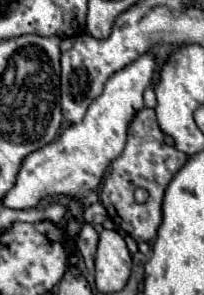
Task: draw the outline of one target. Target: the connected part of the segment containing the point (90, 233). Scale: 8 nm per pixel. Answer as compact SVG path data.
M83 223L83 229L81 229L79 237L75 239L75 243L77 243L77 251L79 251L83 263L85 263L85 267L87 267L89 271L93 271L93 259L95 259L97 241L99 241L97 231L95 231L89 223Z

